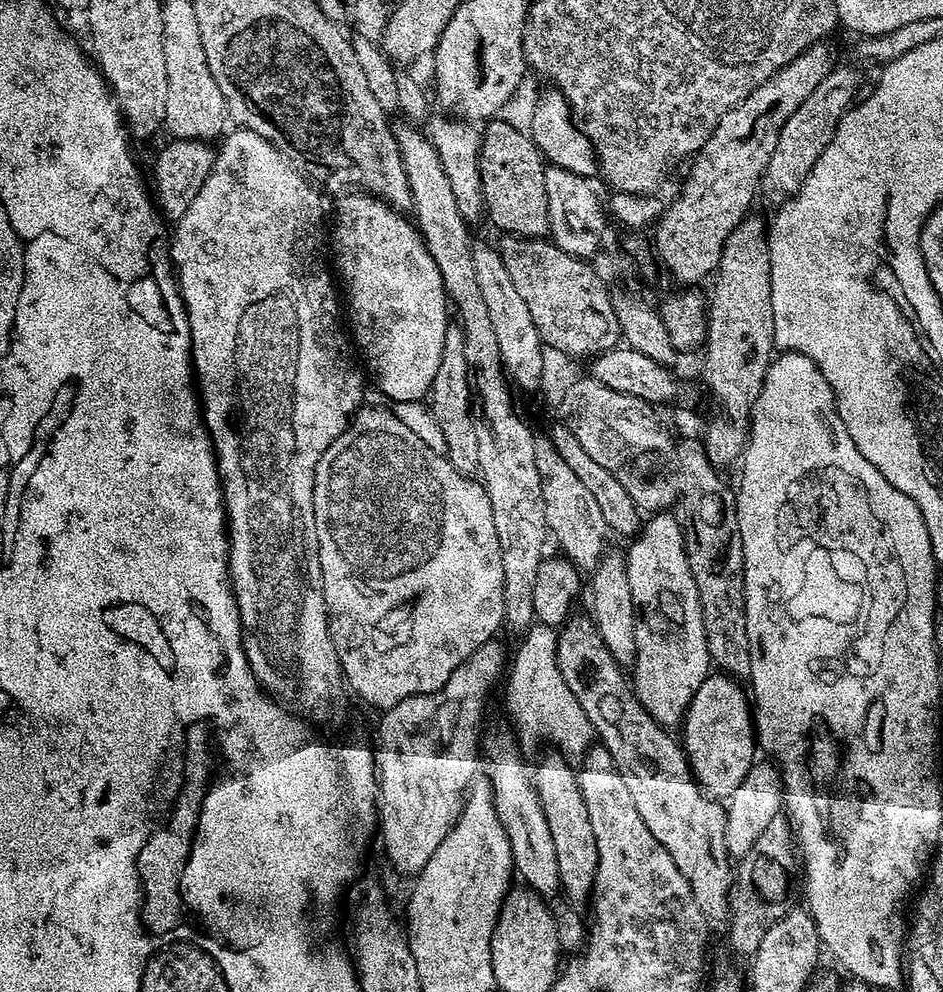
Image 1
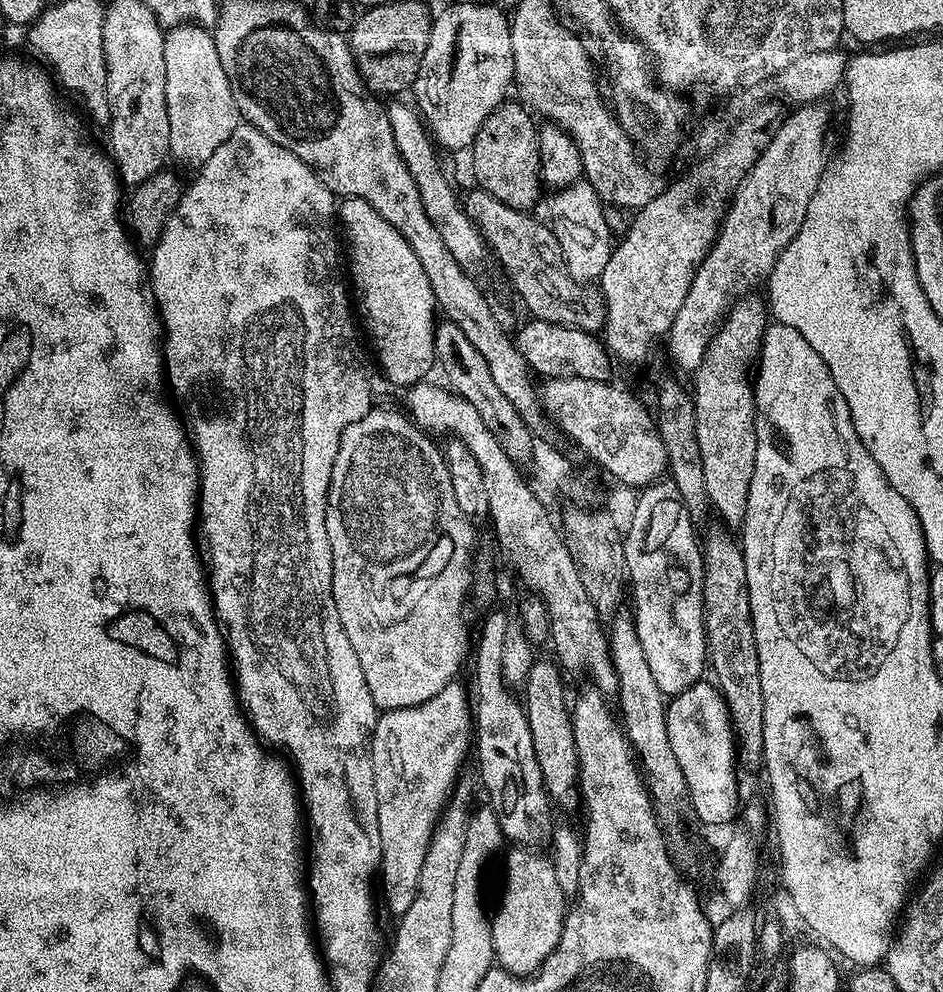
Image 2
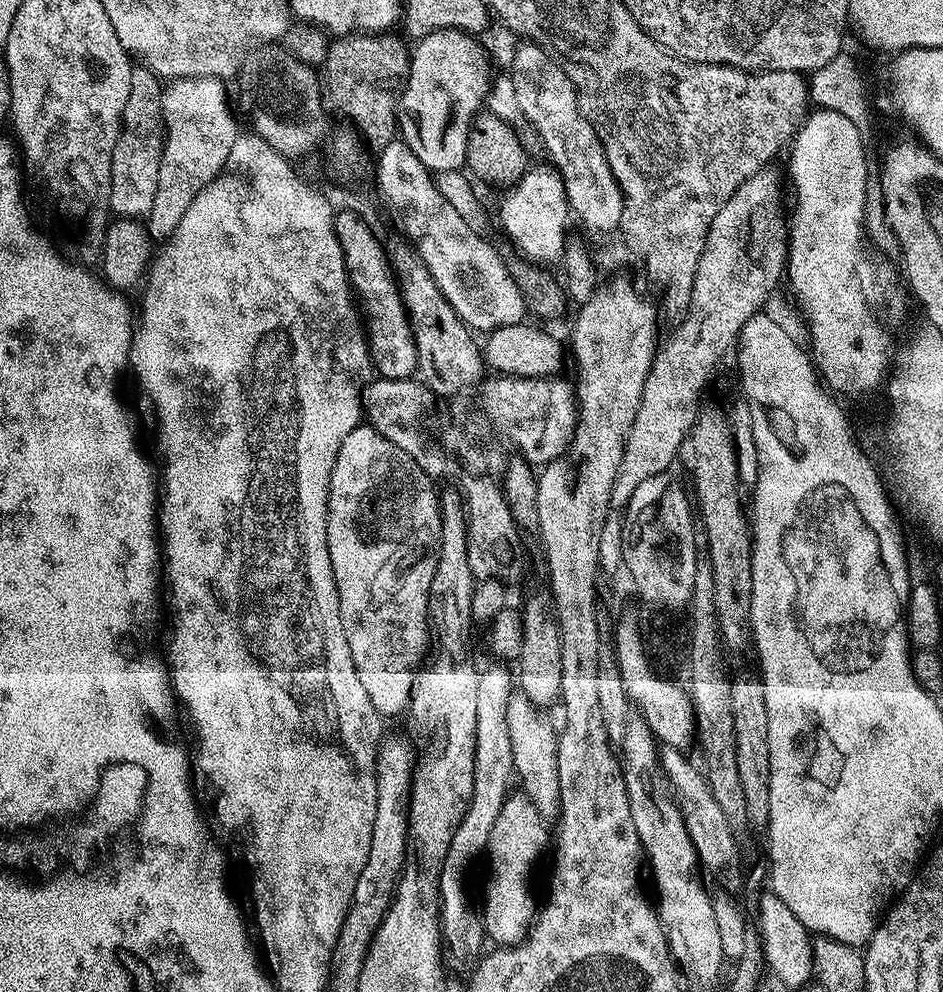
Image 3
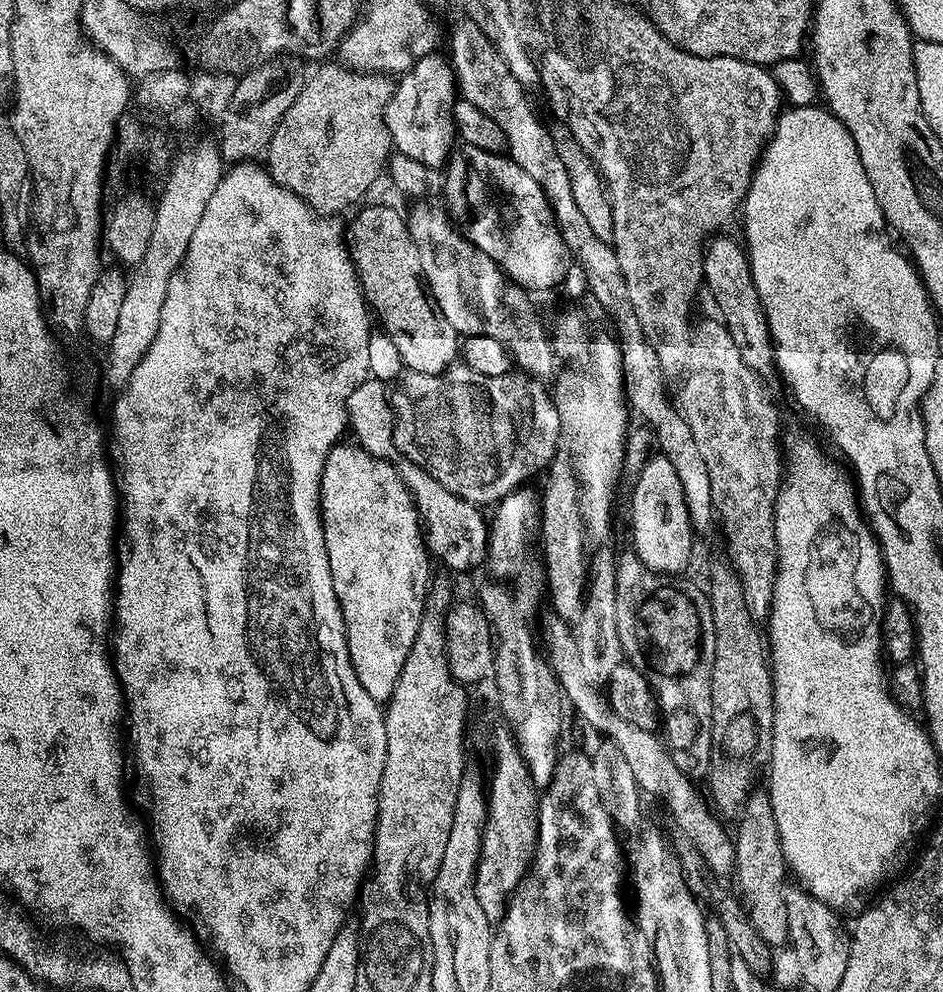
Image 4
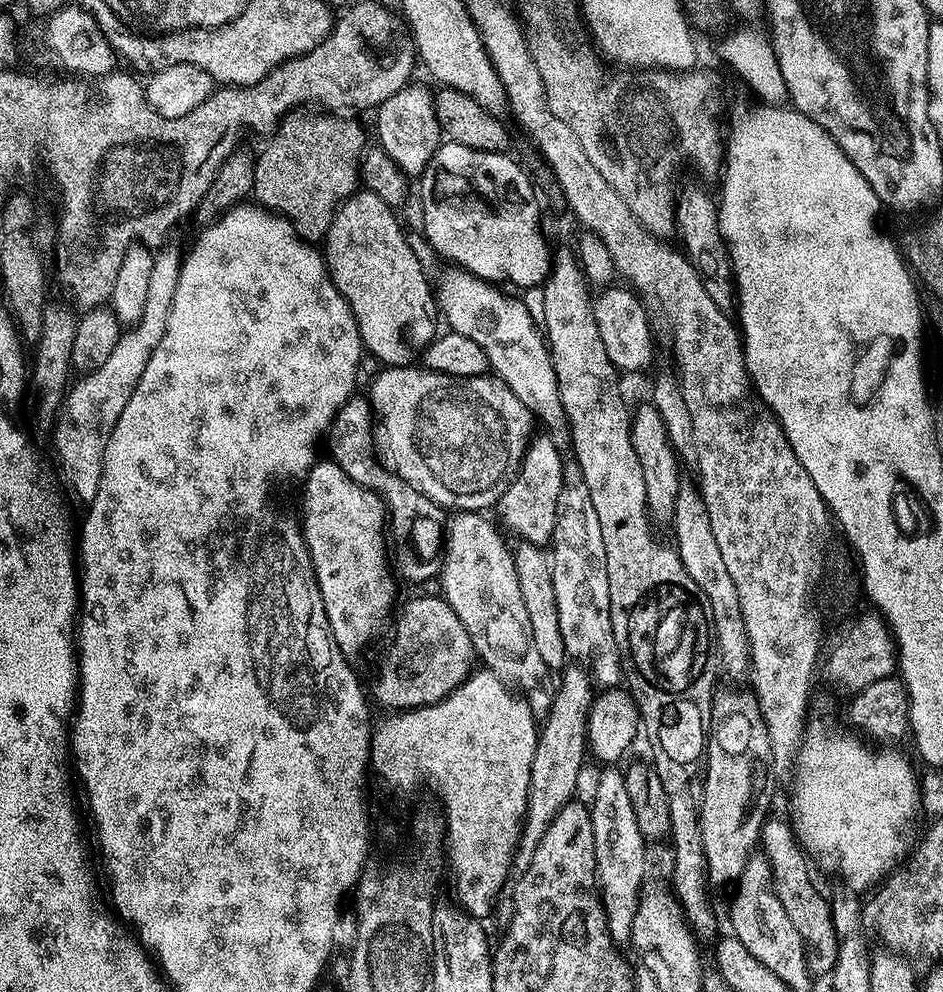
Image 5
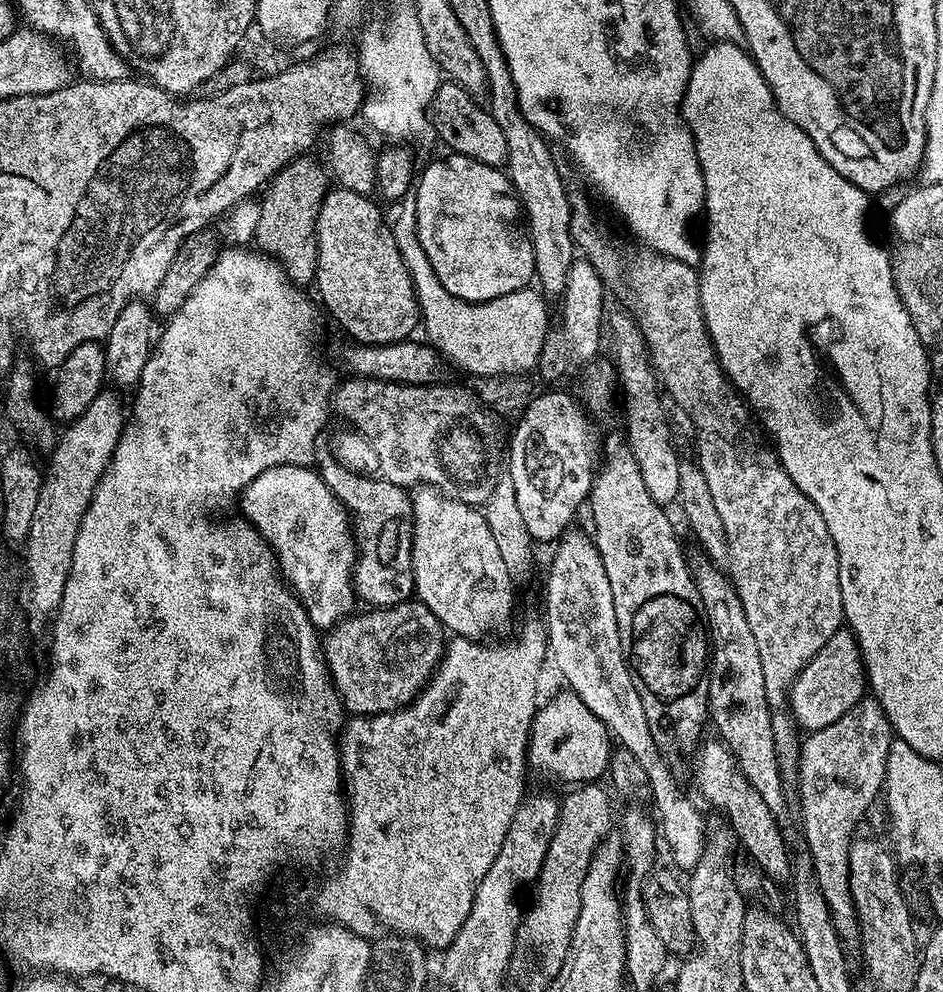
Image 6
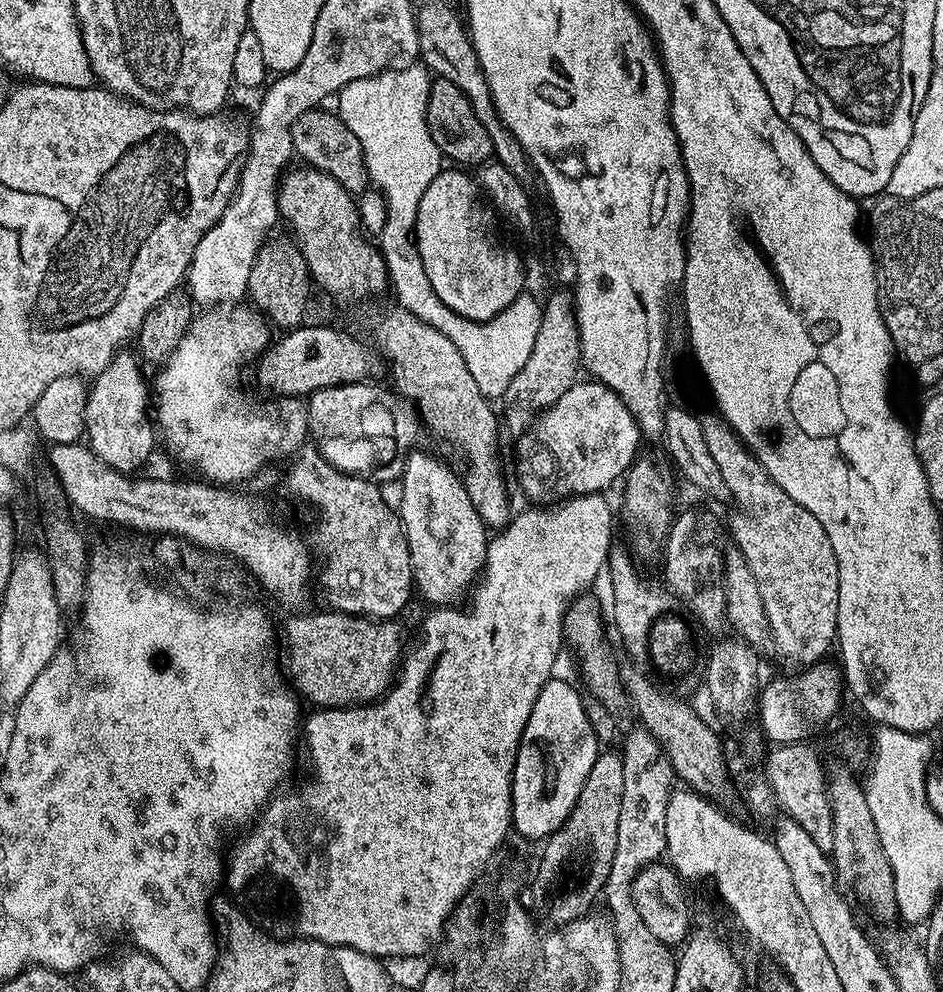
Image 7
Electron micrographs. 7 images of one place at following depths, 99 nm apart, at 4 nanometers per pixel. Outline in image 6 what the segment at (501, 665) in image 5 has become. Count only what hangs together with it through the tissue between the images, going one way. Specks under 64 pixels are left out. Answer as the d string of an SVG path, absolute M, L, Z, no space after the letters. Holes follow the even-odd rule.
M420 486L411 493L412 498L412 582L415 595L420 603L425 604L428 609L437 616L449 633L456 636L464 636L468 639L485 639L490 632L502 629L512 618L514 612L514 588L515 581L510 578L506 562L502 559L502 552L499 550L490 526L486 525L485 516L481 509L475 505L458 502L454 498L444 496L437 488Z

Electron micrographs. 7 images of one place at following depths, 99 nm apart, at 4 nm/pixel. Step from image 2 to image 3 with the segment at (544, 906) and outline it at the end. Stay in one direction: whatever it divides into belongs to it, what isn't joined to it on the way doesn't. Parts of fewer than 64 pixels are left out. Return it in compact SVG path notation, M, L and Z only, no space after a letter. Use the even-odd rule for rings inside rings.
M520 790L513 791L506 798L502 806L502 814L498 814L498 822L494 822L494 830L490 834L486 861L488 860L488 885L484 888L484 908L482 907L482 919L485 933L492 938L493 945L511 946L522 944L528 938L528 932L532 928L532 921L538 911L538 900L532 893L532 871L544 852L544 847L550 844L550 828L546 821L539 816L534 803Z

